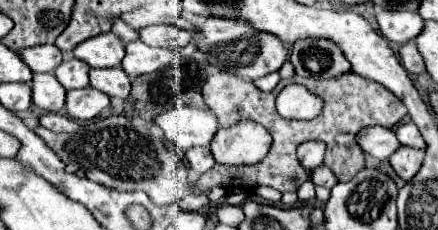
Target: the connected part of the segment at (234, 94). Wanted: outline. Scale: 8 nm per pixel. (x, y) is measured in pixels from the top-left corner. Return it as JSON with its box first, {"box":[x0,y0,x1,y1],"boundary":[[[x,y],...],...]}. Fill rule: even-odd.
{"box":[192,72,406,194],"boundary":[[[218,72],[218,74],[210,74],[204,80],[202,86],[202,98],[206,102],[206,106],[216,114],[220,124],[234,124],[236,120],[248,118],[254,120],[258,124],[262,124],[270,134],[272,134],[272,148],[266,154],[266,158],[258,164],[252,166],[224,166],[224,164],[216,164],[212,170],[200,174],[194,184],[192,190],[196,194],[202,194],[204,190],[212,190],[216,186],[220,188],[256,188],[256,186],[272,186],[280,192],[296,192],[300,188],[300,184],[310,176],[298,162],[296,158],[296,148],[306,142],[306,140],[324,140],[326,142],[326,156],[324,156],[324,164],[334,170],[336,178],[340,182],[348,182],[356,172],[360,172],[364,168],[364,160],[356,160],[362,158],[362,150],[356,146],[354,136],[368,126],[384,126],[384,128],[392,128],[396,126],[404,116],[406,116],[406,106],[384,86],[364,80],[352,72],[342,74],[336,80],[326,80],[326,82],[316,82],[314,78],[300,78],[300,76],[292,76],[288,80],[280,80],[278,86],[272,92],[262,92],[260,88],[256,88],[254,82],[250,80],[242,80],[238,76],[232,76],[228,72]],[[286,84],[304,84],[312,94],[322,96],[324,100],[324,112],[314,118],[314,120],[286,120],[276,112],[274,100],[276,94],[286,86]]]}

